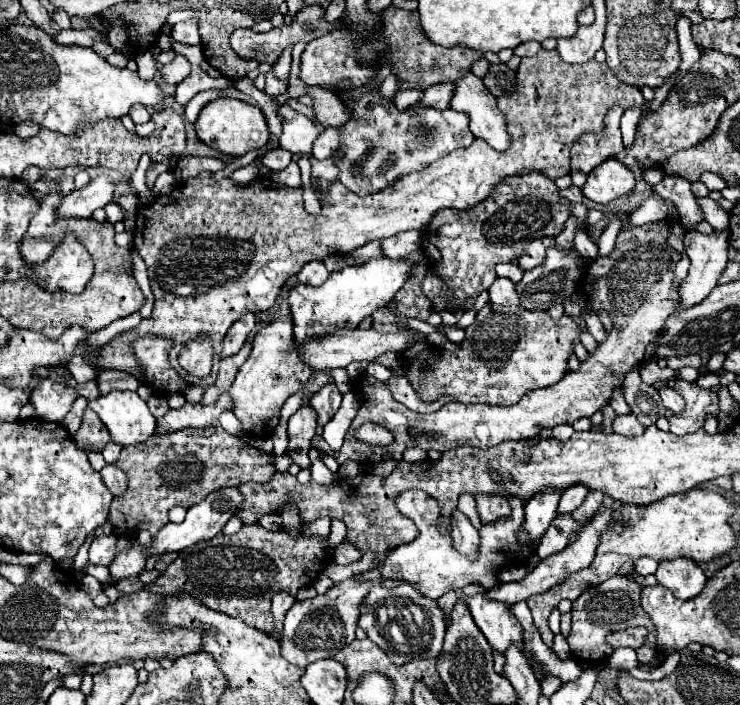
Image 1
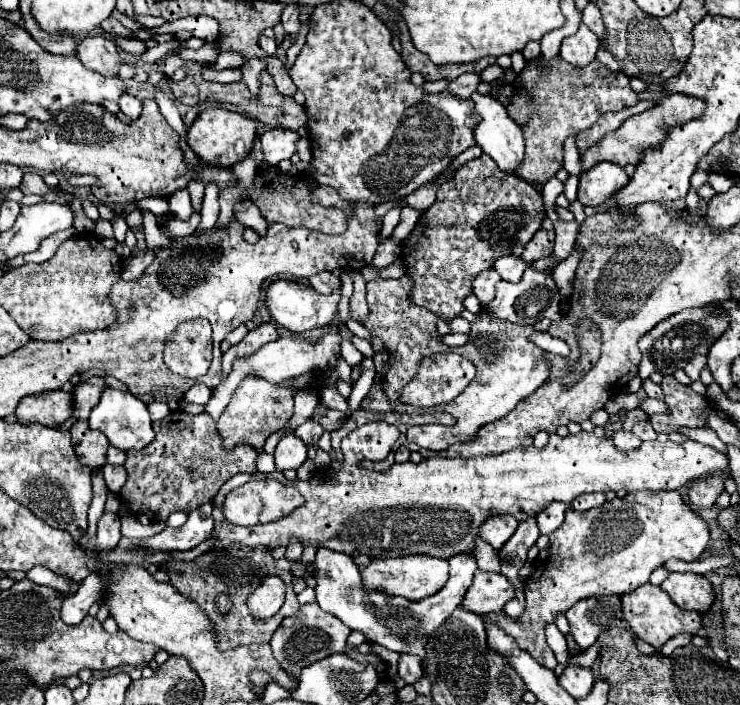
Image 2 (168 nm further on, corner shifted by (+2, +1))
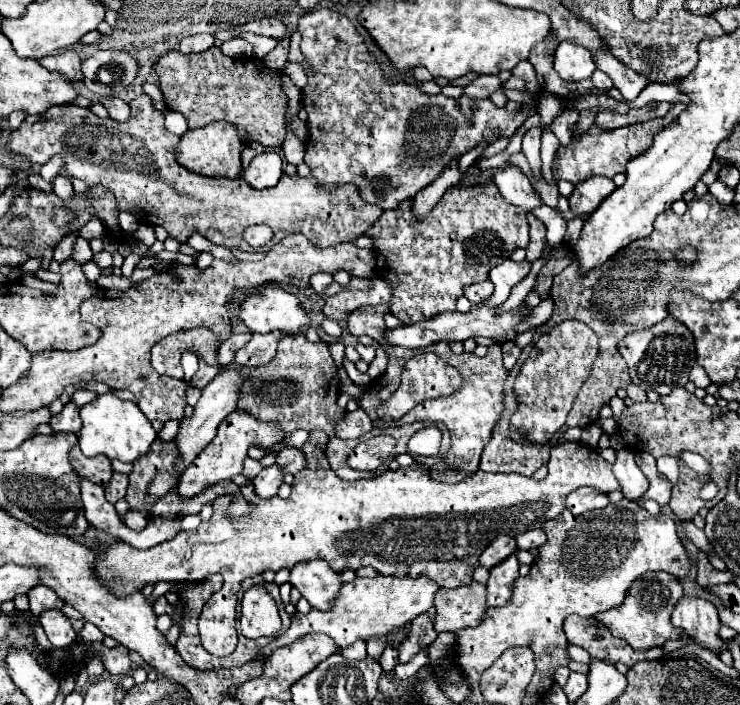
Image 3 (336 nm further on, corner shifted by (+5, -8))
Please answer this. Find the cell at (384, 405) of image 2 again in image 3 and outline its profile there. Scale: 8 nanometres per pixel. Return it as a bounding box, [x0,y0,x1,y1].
[335,409,373,439]

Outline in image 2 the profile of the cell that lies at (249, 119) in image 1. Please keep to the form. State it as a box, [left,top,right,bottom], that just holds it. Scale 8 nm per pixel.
[188,106,256,168]

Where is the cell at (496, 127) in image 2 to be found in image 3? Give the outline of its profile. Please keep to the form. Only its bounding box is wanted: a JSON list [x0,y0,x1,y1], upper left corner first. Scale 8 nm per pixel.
[493,167,543,211]

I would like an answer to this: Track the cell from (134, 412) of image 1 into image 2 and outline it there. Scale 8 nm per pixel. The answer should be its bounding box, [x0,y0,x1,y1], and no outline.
[88,388,154,452]

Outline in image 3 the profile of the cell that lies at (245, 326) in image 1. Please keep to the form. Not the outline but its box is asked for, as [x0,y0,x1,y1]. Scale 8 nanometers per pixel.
[219,333,251,365]

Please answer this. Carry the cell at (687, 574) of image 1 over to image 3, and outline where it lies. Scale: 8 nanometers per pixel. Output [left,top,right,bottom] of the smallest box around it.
[671,597,723,655]

